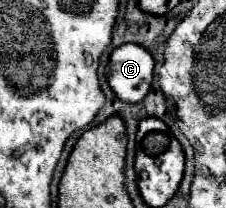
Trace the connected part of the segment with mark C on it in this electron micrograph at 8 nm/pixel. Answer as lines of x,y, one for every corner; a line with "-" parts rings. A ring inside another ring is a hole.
122,44
110,56
108,82
120,100
136,104
150,90
154,66
156,62
152,54
144,50
144,46

